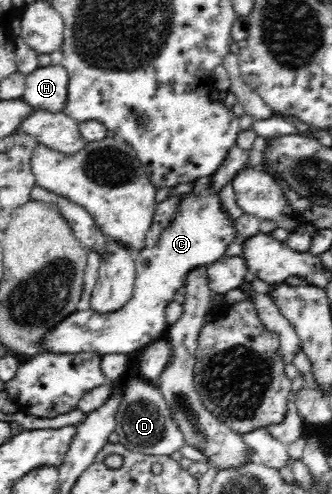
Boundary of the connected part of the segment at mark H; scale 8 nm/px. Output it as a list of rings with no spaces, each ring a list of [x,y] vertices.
[[[63,65],[39,66],[26,75],[24,98],[35,109],[61,112],[67,100],[69,73]]]

